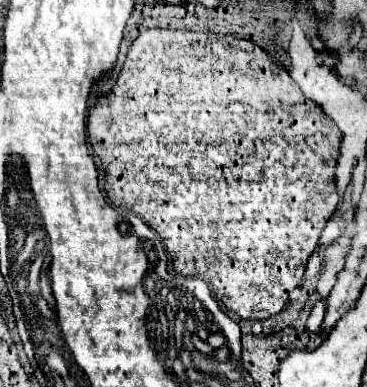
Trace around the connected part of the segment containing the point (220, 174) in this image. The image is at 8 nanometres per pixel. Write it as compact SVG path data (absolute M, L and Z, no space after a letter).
M149 28L131 44L125 64L119 72L119 78L105 94L95 98L95 104L89 110L87 134L95 156L101 158L105 166L105 190L107 196L115 206L123 206L137 214L143 222L147 222L161 238L169 258L173 272L187 276L187 278L201 278L211 286L213 296L233 314L243 320L267 320L279 314L285 304L289 302L289 292L301 284L303 270L307 258L317 246L319 234L325 222L331 218L339 204L337 184L335 184L335 166L339 158L339 144L341 144L341 130L337 124L313 102L309 100L295 80L289 76L287 70L279 68L263 48L255 42L225 36L225 38L197 38L193 32L183 30L159 30Z

